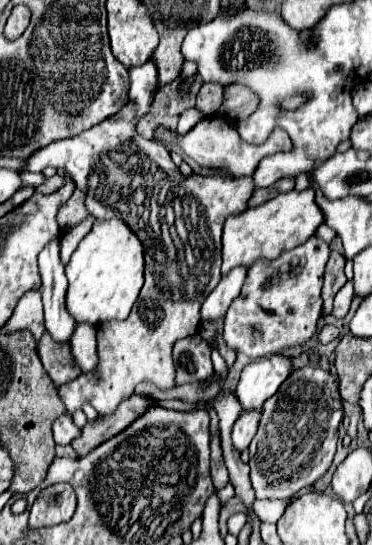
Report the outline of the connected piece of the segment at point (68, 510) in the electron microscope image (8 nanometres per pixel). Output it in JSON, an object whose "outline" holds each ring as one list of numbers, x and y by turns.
{"outline":[[56,484,48,490,42,490,34,506,30,508,30,528,54,526,68,522,76,510,76,494,70,484]]}

